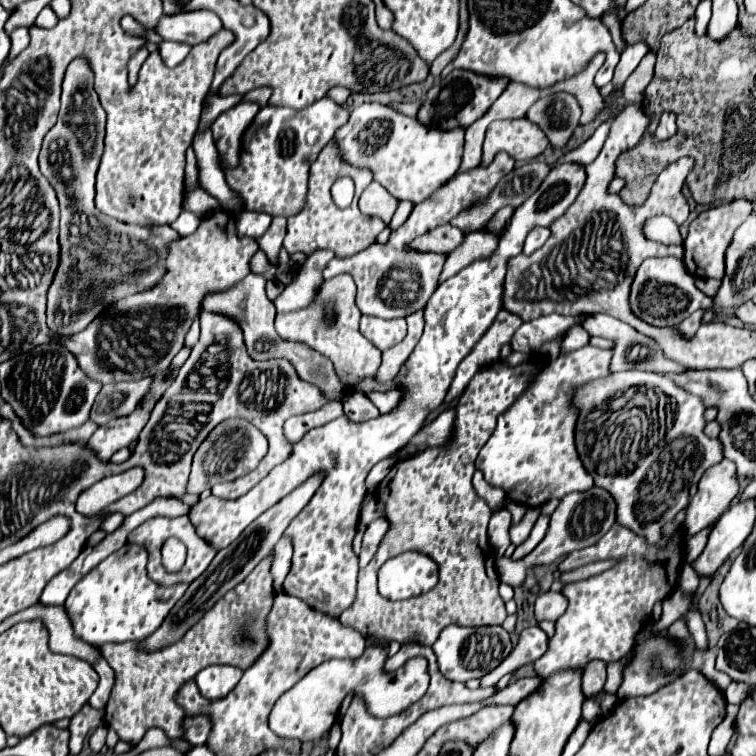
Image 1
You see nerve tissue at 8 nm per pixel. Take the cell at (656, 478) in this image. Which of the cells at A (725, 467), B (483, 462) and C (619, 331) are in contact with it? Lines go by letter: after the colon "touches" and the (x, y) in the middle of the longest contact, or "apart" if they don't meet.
A: touches (706, 469)
B: touches (576, 424)
C: touches (649, 371)

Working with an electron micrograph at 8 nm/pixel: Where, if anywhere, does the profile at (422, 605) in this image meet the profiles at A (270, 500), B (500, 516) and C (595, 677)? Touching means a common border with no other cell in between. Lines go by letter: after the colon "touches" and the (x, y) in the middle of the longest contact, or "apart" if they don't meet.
A: touches (356, 593)
B: touches (487, 536)
C: apart

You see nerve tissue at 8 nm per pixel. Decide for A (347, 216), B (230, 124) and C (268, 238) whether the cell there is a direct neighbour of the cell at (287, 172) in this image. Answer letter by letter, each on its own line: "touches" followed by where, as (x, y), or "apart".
A: touches (307, 181)
B: touches (241, 142)
C: touches (281, 216)

